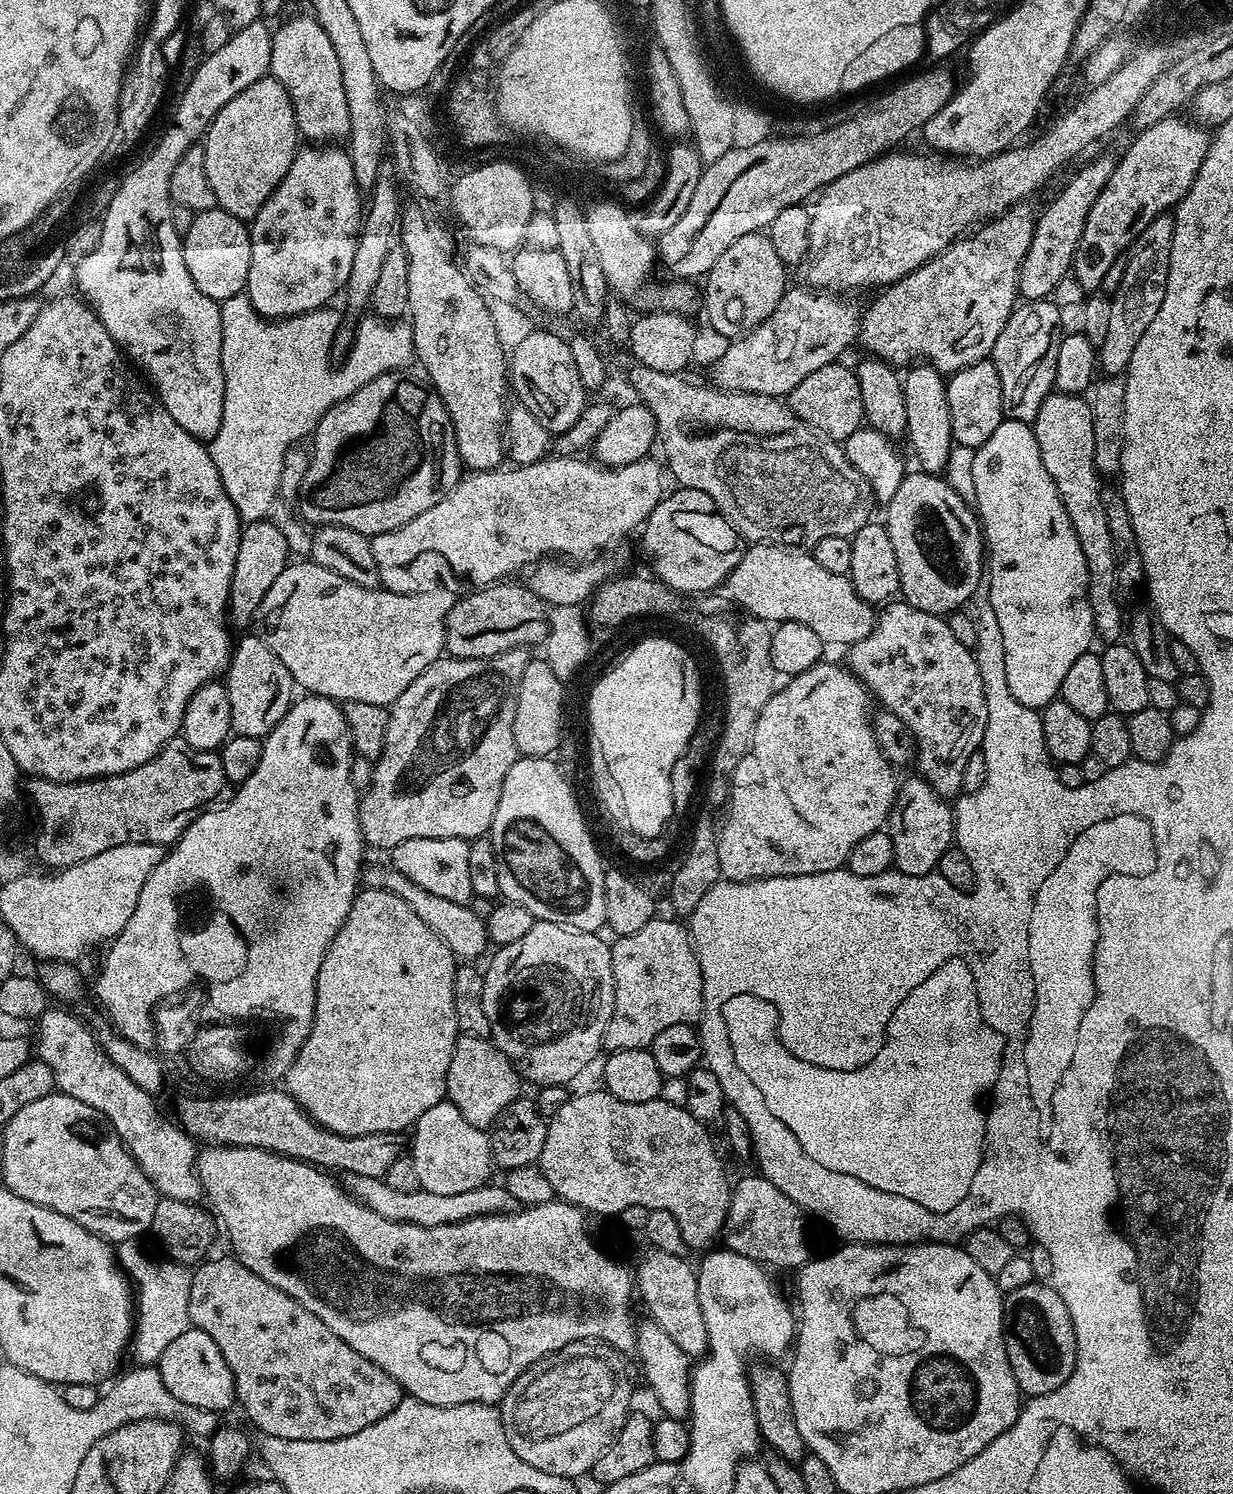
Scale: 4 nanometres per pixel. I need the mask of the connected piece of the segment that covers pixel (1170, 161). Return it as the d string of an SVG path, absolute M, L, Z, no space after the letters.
M1179 115L1162 118L1162 122L1154 122L1154 126L1139 129L1135 133L1132 145L1125 150L1116 161L1114 174L1102 186L1102 194L1098 194L1098 199L1086 214L1086 226L1082 230L1082 238L1076 247L1076 257L1072 259L1071 275L1076 275L1076 280L1084 288L1099 289L1102 278L1106 275L1106 270L1113 265L1114 260L1125 255L1132 243L1146 230L1154 218L1165 215L1169 210L1175 209L1180 199L1194 186L1194 178L1198 178L1198 170L1208 153L1210 136L1201 125L1185 118L1180 120Z

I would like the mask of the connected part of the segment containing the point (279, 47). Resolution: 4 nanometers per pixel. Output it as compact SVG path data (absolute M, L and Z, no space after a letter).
M311 15L296 16L272 34L270 76L286 90L294 106L296 131L308 142L340 142L349 135L350 109L342 71L326 30Z

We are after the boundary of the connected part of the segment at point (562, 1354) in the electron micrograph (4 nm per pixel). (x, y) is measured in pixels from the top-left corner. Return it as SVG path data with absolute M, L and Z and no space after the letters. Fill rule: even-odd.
M579 1340L573 1344L566 1345L560 1352L554 1352L550 1356L538 1361L537 1364L532 1364L525 1370L516 1381L510 1386L510 1390L504 1395L498 1407L500 1417L502 1418L502 1426L506 1438L510 1442L510 1446L514 1450L514 1454L518 1454L518 1458L522 1458L522 1462L526 1462L530 1466L534 1466L534 1470L546 1470L546 1474L558 1474L559 1476L571 1476L580 1478L580 1475L591 1473L594 1462L598 1462L598 1458L605 1450L614 1442L614 1438L622 1430L624 1420L630 1411L628 1403L632 1400L632 1384L628 1381L628 1376L624 1373L624 1364L621 1353L616 1349L611 1348L609 1344L603 1342L589 1342Z

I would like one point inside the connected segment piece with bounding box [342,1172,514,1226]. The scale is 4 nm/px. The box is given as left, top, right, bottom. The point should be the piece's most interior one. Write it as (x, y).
(420, 1208)

